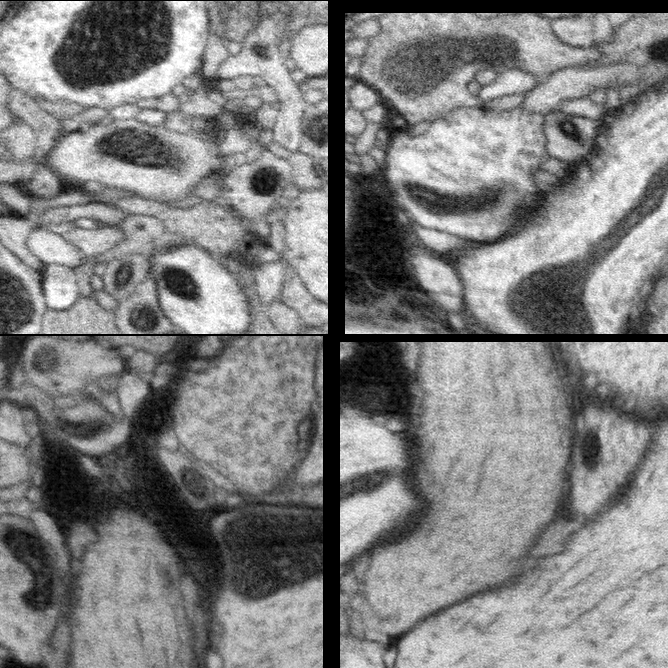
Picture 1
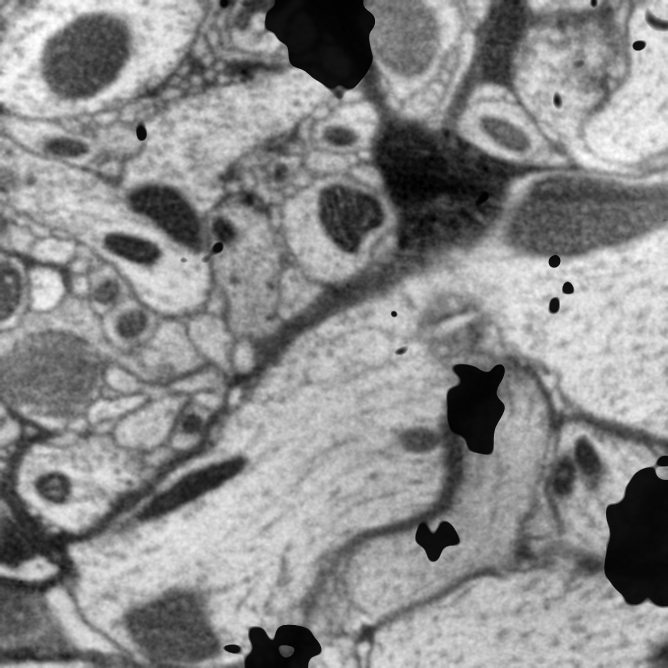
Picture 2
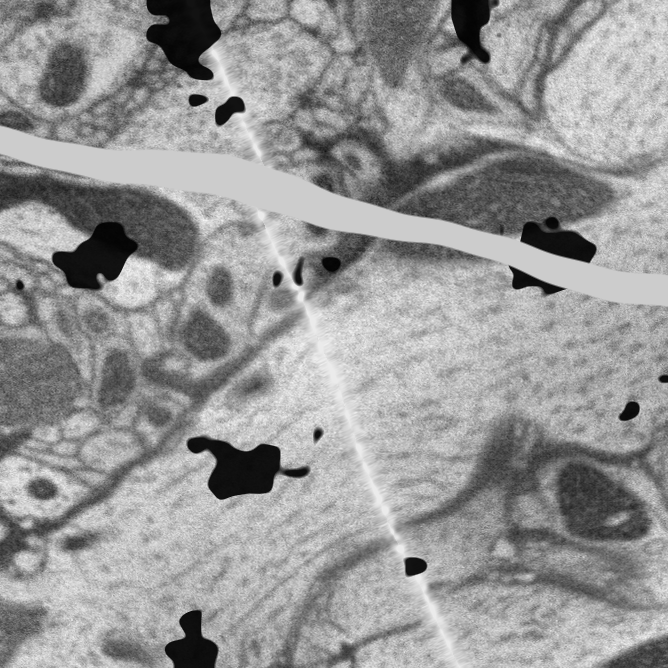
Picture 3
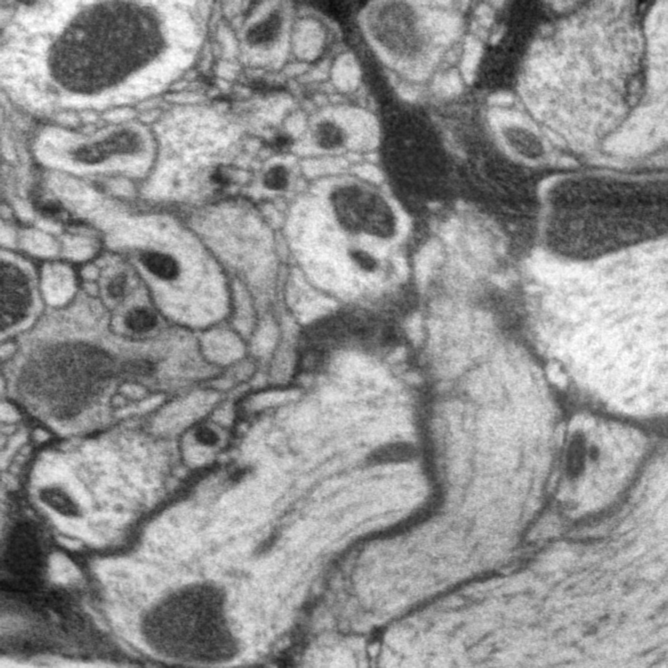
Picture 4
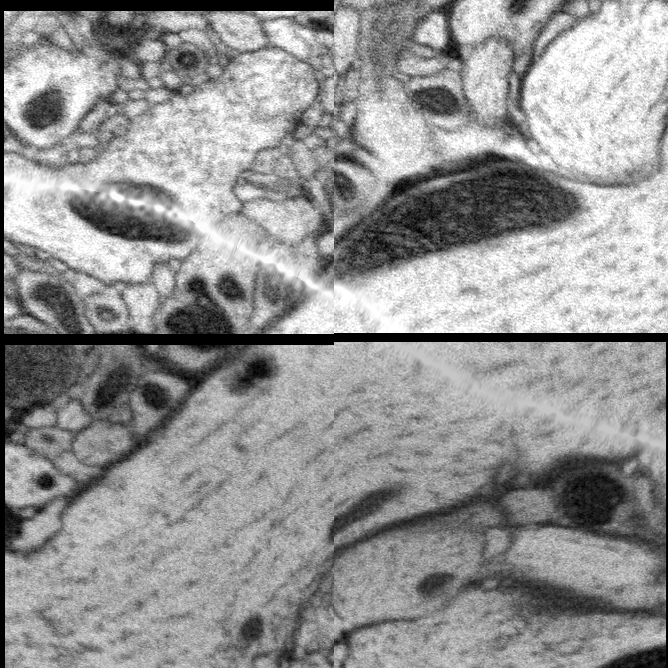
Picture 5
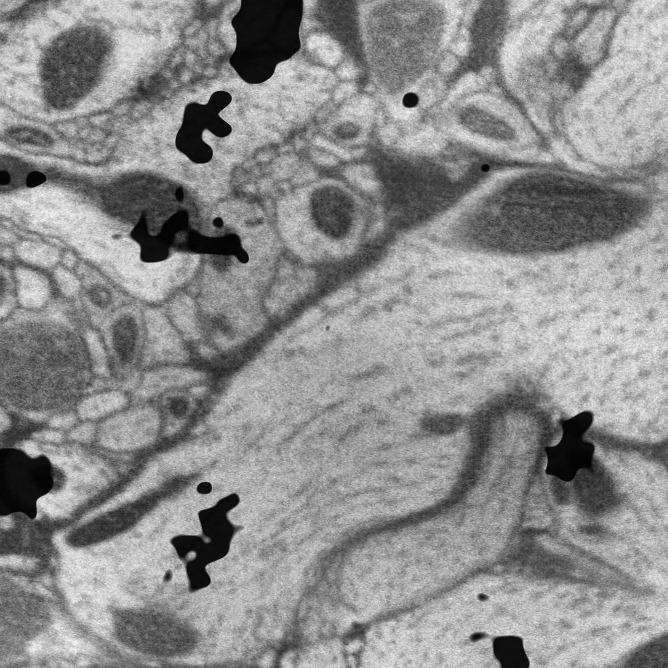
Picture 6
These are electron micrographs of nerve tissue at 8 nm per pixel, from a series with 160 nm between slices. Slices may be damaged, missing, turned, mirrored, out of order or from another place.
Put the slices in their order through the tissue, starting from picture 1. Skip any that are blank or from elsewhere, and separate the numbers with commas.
1, 4, 2, 6, 3, 5

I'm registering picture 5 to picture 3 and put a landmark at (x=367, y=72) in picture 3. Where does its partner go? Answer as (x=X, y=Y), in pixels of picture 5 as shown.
(x=360, y=92)

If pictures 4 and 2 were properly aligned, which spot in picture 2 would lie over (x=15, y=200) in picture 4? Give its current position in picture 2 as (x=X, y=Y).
(x=15, y=200)

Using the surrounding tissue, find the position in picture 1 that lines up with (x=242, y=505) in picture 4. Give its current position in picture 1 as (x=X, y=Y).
(x=586, y=184)

